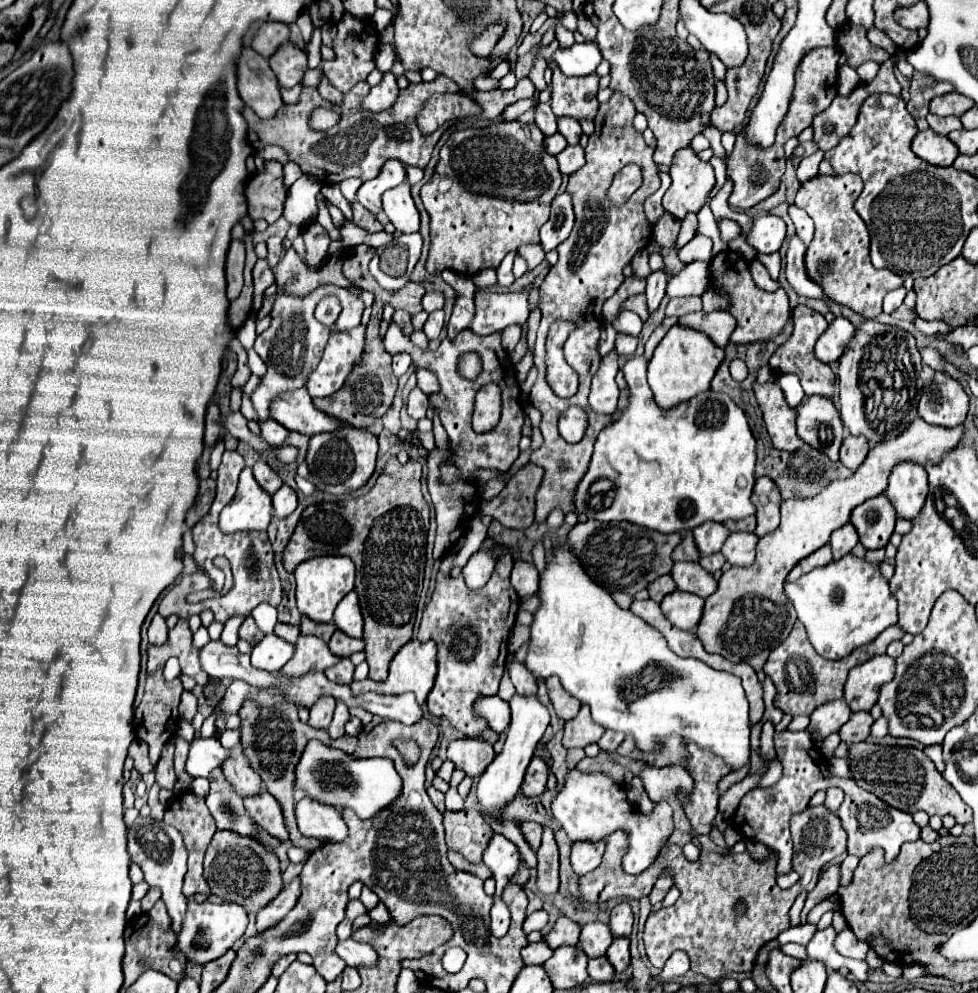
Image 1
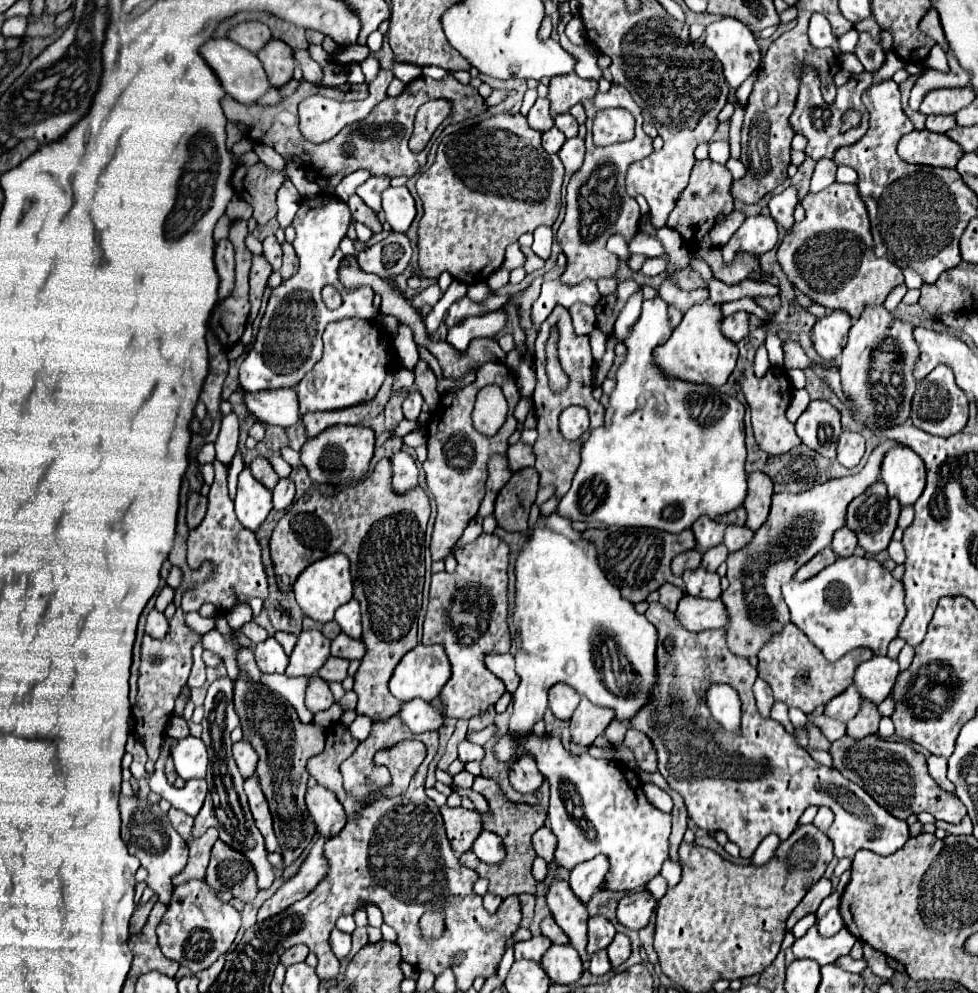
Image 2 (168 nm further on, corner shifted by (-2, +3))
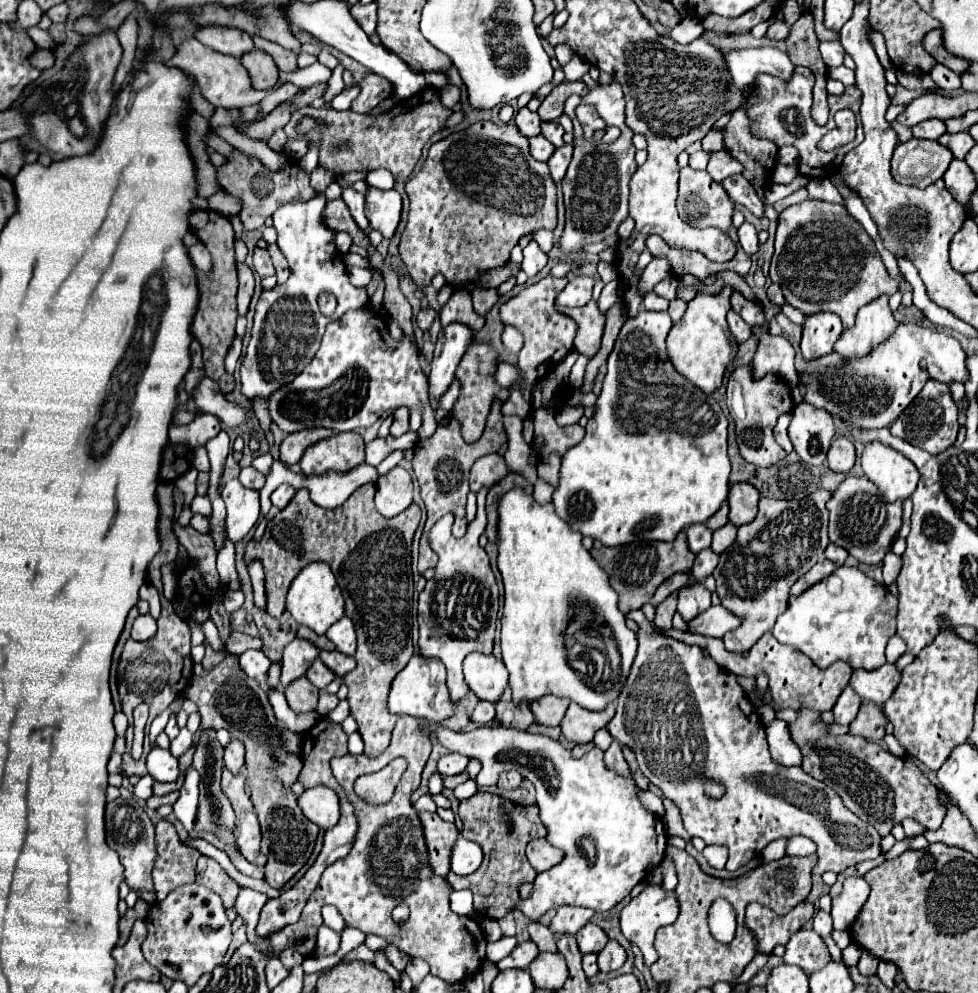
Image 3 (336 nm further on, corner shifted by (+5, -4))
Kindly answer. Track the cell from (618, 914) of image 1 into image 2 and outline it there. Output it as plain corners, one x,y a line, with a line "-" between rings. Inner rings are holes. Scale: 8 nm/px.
648,890
626,894
618,904
618,922
630,930
642,930
648,926
656,906
658,900

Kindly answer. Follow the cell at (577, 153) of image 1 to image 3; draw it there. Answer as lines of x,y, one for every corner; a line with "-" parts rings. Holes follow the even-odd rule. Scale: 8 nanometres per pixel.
563,145
563,147
559,147
559,149
551,155
551,159
547,161
547,163
549,163
551,177
553,177
553,181
555,181
557,185
561,183
561,179
563,179
565,173
567,173
567,167
569,167
569,163
571,163
571,153
573,153
573,145

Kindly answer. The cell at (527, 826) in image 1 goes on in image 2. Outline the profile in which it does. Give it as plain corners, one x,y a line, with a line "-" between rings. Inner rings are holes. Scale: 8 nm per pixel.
540,828
534,836
532,836
532,846
536,850
536,856
544,858
548,864
554,860
554,850
556,850
556,836
552,834
550,828

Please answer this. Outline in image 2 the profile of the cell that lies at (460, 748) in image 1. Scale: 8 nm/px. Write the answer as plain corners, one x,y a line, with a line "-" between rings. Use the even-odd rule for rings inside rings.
468,740
460,742
458,746
458,760
460,762
472,762
472,760
482,760
484,758
484,748
482,746
476,746
476,744
470,744

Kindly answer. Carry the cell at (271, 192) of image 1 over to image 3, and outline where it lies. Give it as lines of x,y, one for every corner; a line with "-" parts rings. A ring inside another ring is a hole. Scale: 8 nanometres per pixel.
235,151
229,155
229,163
219,167
219,185
233,197
239,197
243,203
243,209
239,211
239,219
245,227
245,231
261,229
265,219
271,217
281,205
287,201
309,201
315,197
315,191
309,185
309,175
299,169
299,165
291,163
287,169
275,173
263,167
259,159
247,157
241,151

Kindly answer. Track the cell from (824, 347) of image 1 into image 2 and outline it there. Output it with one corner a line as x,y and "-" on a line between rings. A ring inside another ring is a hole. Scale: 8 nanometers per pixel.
832,310
824,318
816,320
816,324
812,328
812,344
822,360
836,360
840,356
842,348
846,346
846,332
848,330
850,330
850,316
846,316
846,312
842,312
842,310

